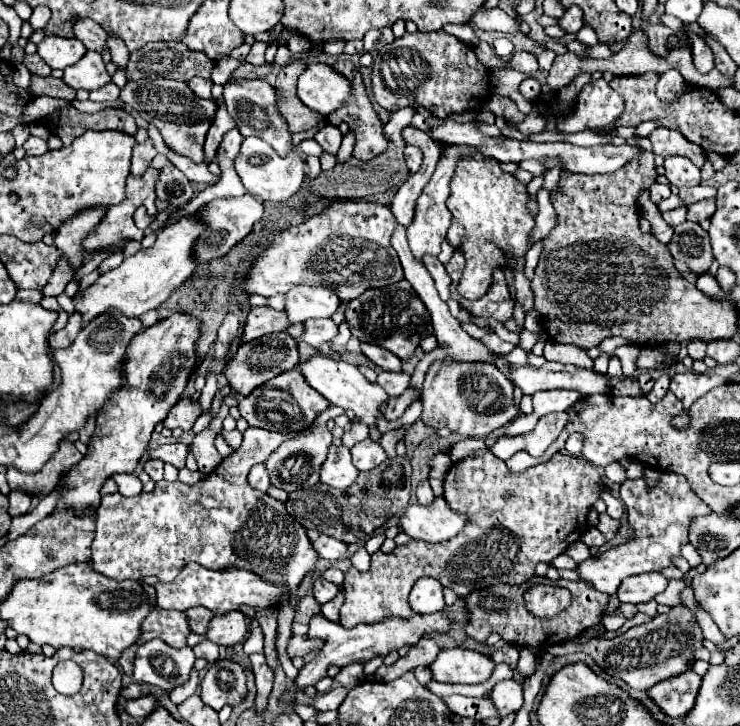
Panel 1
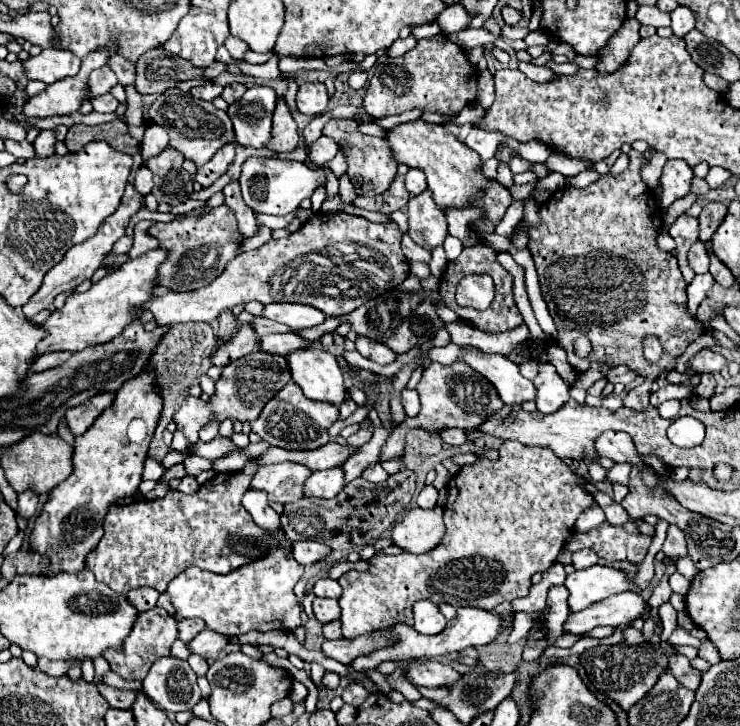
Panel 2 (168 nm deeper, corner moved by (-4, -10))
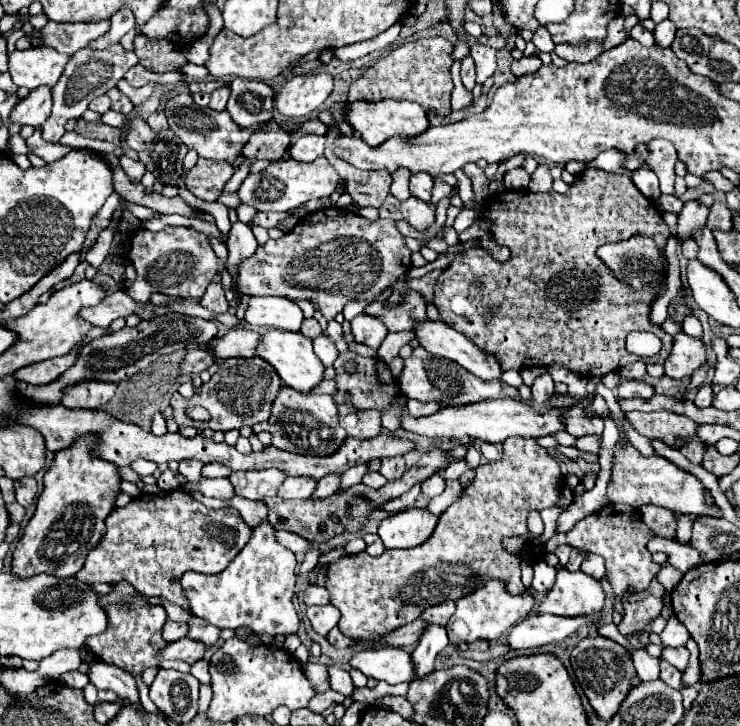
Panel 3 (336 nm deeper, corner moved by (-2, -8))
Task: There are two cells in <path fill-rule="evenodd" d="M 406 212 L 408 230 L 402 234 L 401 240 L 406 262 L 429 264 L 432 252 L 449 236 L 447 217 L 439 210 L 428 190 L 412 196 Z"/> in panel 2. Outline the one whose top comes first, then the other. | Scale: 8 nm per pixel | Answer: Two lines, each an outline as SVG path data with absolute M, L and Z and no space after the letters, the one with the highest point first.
M423 191L412 196L406 207L408 216L408 230L411 239L423 249L433 252L436 247L442 246L449 236L449 225L445 213L439 210L433 195Z
M407 231L402 234L401 247L405 254L406 262L410 264L417 262L429 264L431 262L432 252L415 243Z

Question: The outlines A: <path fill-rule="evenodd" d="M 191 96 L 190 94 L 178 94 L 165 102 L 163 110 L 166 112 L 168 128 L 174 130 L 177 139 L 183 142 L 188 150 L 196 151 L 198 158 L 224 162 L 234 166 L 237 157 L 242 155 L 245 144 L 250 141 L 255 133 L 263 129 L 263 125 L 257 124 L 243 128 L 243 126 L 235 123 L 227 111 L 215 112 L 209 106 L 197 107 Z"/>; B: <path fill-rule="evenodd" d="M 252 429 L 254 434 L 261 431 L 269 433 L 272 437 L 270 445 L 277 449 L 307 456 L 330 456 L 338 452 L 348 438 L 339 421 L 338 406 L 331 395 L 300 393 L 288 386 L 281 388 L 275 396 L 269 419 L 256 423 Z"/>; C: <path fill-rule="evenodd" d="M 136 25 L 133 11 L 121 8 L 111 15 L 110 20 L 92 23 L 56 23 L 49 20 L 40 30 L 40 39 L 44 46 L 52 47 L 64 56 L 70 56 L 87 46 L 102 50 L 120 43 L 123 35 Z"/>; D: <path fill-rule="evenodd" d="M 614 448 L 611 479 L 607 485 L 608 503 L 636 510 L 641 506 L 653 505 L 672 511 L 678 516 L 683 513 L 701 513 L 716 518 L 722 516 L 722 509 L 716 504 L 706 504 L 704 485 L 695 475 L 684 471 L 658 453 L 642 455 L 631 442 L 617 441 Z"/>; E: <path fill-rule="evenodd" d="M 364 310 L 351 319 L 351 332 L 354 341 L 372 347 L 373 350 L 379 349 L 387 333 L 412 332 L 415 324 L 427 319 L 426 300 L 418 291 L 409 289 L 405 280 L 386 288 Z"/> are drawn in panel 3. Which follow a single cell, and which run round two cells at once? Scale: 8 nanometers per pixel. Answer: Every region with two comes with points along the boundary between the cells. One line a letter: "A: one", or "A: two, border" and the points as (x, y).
A: one
B: one
C: two, border (110, 19), (110, 24), (105, 34), (94, 39), (90, 45)
D: one
E: two, border (363, 312), (376, 316), (390, 331)

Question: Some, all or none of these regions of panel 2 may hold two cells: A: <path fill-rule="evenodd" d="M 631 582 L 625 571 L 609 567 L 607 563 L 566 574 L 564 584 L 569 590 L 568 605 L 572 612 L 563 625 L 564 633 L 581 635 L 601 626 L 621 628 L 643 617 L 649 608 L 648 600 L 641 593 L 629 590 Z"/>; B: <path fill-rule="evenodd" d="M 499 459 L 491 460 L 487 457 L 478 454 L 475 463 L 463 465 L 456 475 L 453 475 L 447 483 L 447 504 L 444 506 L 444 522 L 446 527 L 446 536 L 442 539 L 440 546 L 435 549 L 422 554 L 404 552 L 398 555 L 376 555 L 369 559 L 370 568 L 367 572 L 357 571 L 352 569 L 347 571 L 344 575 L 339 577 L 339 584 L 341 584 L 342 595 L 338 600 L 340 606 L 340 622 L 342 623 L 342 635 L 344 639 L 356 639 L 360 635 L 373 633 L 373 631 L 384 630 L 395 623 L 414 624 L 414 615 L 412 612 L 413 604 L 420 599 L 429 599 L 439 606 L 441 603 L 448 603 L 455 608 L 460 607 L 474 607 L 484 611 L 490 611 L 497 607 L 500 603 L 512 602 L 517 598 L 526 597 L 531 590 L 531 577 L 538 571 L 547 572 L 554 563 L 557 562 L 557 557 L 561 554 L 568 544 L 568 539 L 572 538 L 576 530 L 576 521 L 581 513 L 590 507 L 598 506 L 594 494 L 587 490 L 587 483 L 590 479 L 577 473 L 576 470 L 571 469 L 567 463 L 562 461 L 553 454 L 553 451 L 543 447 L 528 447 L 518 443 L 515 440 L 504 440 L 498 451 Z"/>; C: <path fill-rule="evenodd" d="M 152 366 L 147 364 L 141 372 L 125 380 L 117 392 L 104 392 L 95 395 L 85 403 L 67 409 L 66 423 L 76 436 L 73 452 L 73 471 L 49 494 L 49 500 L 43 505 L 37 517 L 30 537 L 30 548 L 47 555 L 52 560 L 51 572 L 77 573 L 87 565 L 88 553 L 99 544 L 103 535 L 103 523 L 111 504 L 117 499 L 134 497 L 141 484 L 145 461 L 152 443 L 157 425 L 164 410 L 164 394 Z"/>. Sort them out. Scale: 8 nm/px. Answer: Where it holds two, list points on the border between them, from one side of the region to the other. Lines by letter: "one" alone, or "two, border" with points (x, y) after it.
A: two, border (628, 590), (616, 592), (582, 610), (572, 612)
B: one
C: two, border (115, 392), (109, 405), (82, 434), (76, 436)

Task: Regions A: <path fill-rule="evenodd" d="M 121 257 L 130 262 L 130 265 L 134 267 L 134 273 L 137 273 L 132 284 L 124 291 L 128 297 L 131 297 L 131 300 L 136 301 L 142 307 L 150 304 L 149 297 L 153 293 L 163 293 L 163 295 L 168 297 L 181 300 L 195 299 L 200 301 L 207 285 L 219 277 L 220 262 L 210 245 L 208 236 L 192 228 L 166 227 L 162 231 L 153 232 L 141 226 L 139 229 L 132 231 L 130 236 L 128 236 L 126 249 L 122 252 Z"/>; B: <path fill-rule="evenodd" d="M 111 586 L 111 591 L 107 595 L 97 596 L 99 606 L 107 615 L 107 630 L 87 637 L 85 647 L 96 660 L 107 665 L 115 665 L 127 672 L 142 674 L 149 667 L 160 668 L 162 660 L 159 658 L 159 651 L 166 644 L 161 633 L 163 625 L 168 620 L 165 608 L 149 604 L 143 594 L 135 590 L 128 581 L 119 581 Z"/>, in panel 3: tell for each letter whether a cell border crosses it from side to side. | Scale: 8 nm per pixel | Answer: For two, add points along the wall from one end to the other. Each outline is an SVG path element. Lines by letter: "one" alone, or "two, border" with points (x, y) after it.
A: one
B: one

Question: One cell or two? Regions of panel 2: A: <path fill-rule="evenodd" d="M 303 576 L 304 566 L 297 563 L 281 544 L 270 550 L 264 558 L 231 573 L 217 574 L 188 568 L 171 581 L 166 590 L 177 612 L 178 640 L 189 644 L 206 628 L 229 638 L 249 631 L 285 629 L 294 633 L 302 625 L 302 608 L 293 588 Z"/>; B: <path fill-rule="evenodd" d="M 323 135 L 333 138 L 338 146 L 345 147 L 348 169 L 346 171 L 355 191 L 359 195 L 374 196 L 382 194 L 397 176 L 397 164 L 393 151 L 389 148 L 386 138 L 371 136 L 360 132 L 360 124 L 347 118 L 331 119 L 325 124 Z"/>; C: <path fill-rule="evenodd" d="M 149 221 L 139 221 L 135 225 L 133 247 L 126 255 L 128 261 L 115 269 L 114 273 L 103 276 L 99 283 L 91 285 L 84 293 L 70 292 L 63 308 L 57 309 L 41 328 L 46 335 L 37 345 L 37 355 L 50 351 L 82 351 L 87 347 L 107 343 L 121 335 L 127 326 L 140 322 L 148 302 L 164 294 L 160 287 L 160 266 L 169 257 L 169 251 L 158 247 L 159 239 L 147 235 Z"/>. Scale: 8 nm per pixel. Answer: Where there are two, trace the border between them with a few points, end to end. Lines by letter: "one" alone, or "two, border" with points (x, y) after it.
A: two, border (178, 618), (197, 617), (206, 627)
B: one
C: two, border (158, 247), (149, 249), (135, 258), (128, 259)

